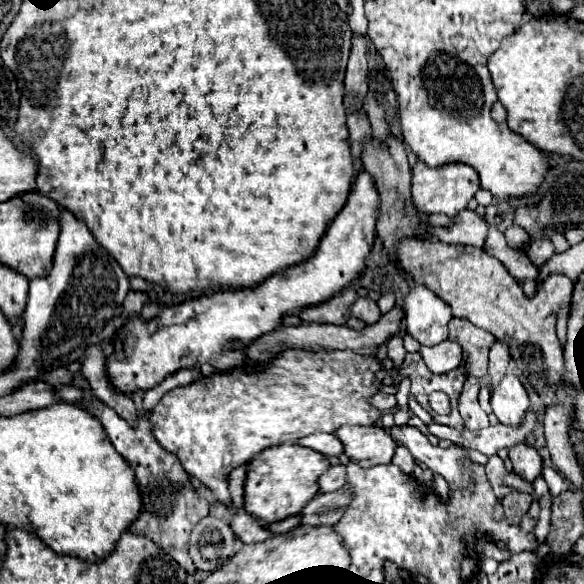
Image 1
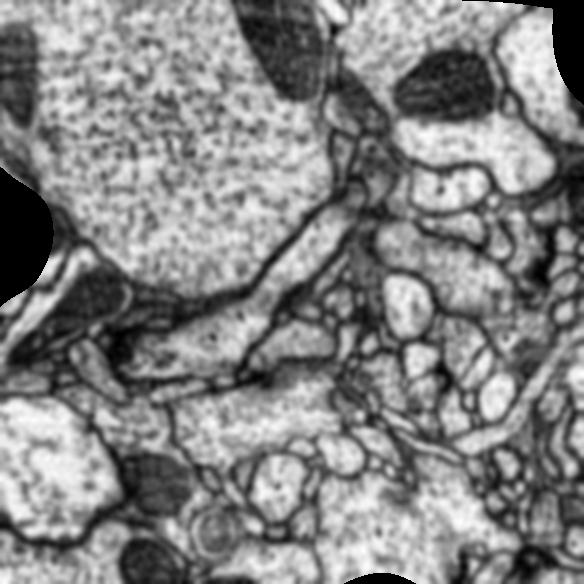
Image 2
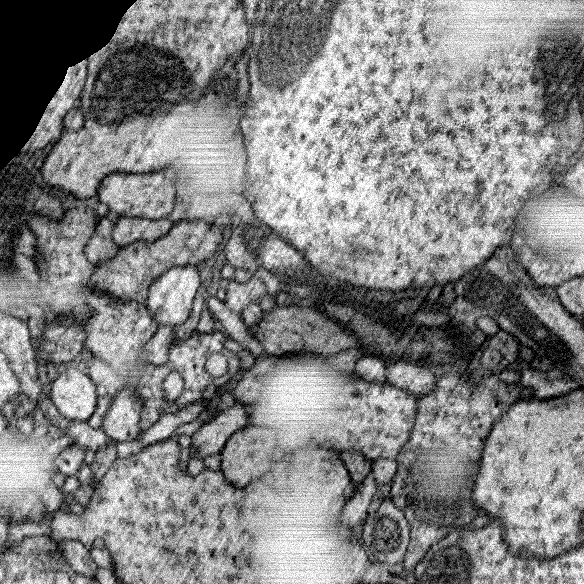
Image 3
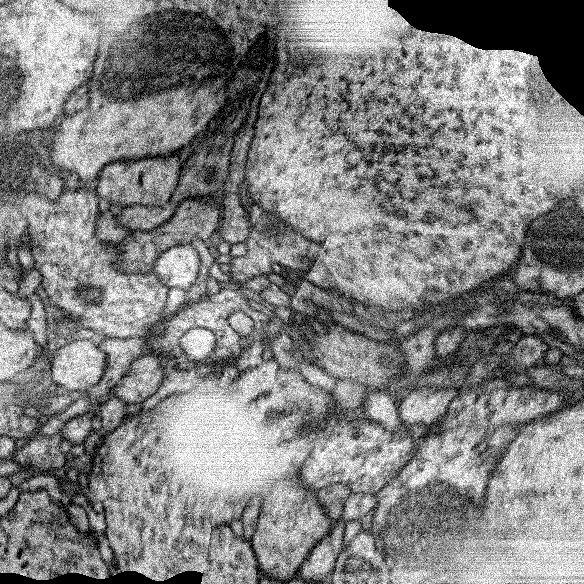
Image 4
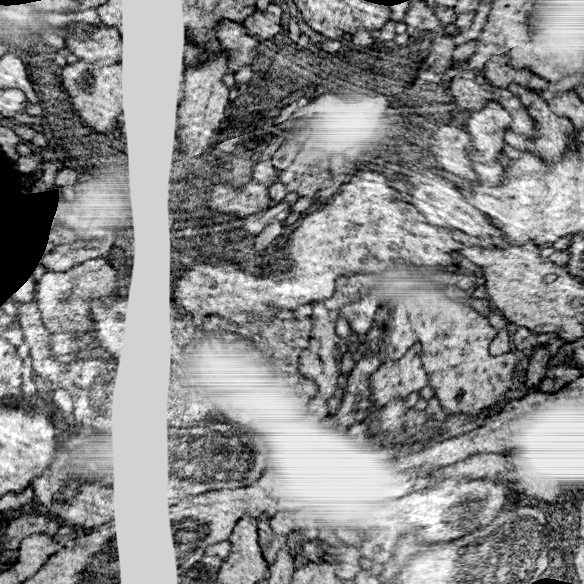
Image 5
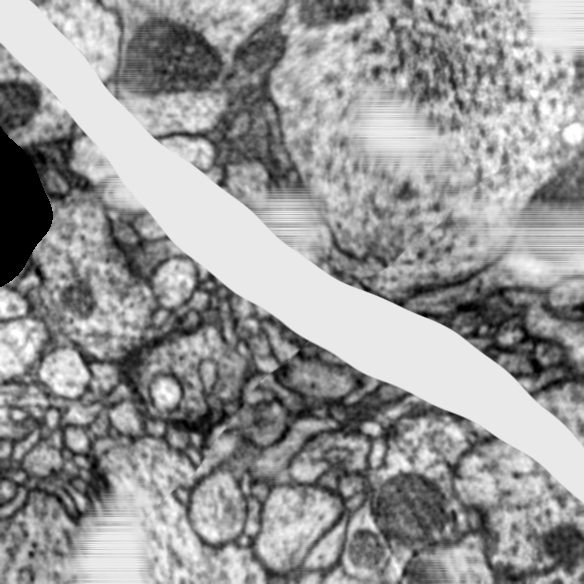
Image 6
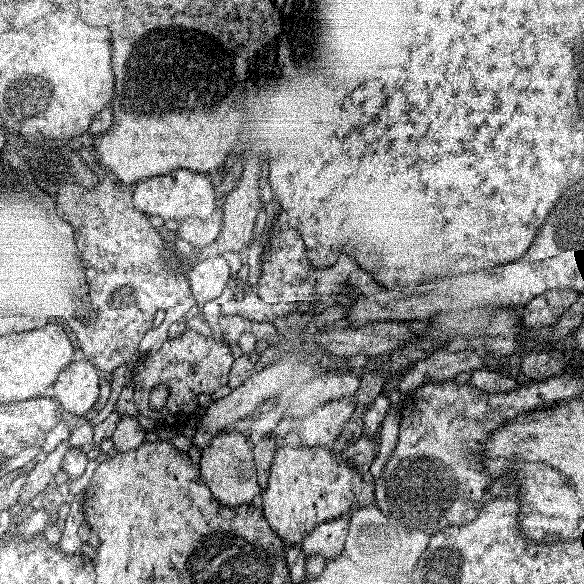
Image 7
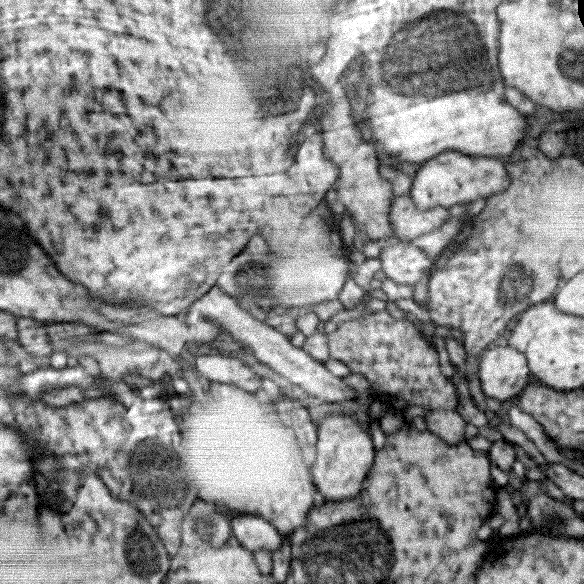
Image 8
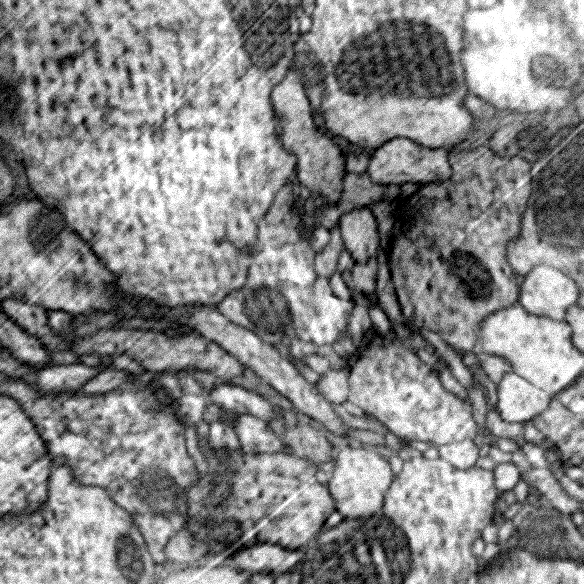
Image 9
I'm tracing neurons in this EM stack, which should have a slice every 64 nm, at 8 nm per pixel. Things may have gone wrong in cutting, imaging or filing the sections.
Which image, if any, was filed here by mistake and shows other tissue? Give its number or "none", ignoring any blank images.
5

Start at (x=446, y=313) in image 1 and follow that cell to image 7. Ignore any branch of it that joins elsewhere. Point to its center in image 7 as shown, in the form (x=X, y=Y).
(x=207, y=280)

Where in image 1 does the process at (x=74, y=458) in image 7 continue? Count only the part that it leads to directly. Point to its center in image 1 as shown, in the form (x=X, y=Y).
(x=526, y=461)

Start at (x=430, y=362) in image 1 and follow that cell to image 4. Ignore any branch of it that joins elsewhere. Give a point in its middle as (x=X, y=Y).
(x=176, y=300)

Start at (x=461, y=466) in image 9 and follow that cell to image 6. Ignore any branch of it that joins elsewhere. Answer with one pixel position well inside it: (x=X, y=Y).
(x=127, y=419)

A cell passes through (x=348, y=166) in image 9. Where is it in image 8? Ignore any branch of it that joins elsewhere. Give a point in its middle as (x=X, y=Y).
(x=402, y=183)

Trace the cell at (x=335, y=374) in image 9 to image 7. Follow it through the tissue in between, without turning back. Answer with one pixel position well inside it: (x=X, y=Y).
(x=242, y=369)

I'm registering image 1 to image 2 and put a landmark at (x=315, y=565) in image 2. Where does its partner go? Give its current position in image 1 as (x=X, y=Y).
(x=333, y=550)

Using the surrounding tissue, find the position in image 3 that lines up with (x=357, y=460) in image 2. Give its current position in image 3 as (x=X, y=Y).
(x=231, y=461)

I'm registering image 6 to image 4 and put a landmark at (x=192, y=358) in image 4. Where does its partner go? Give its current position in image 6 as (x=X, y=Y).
(x=158, y=405)

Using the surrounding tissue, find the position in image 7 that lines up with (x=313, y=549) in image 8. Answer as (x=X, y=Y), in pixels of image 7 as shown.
(x=265, y=557)

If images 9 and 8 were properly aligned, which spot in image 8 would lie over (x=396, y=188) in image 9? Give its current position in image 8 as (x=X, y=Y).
(x=448, y=213)

